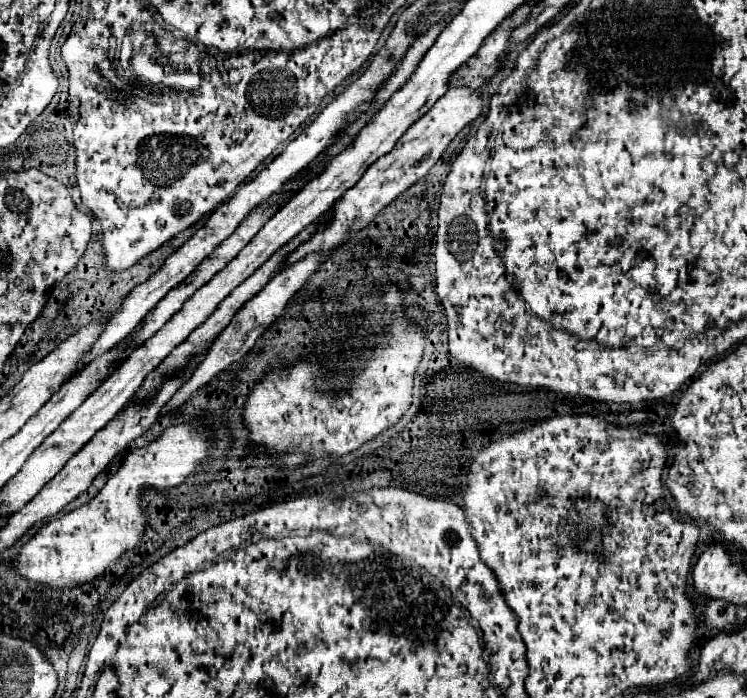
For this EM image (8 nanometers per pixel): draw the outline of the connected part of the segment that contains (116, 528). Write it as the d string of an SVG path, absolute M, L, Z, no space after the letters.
M189 423L165 429L157 441L131 451L95 499L41 527L39 533L23 545L21 555L13 561L13 569L33 583L49 585L51 589L69 589L93 581L127 549L139 547L145 531L145 515L141 511L143 489L155 487L157 491L165 491L181 485L193 475L197 465L207 461L209 447L209 435L201 429L191 429Z

